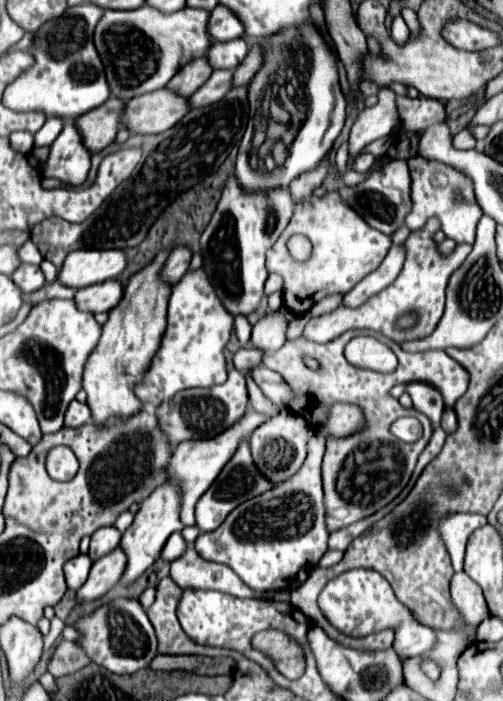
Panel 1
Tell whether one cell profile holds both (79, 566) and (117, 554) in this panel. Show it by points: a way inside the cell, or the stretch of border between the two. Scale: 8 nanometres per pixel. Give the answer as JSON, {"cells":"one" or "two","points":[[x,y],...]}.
{"cells":"two","points":[[73,594],[77,590],[80,590],[82,588],[82,585],[84,585],[84,583],[86,582],[93,562]]}

